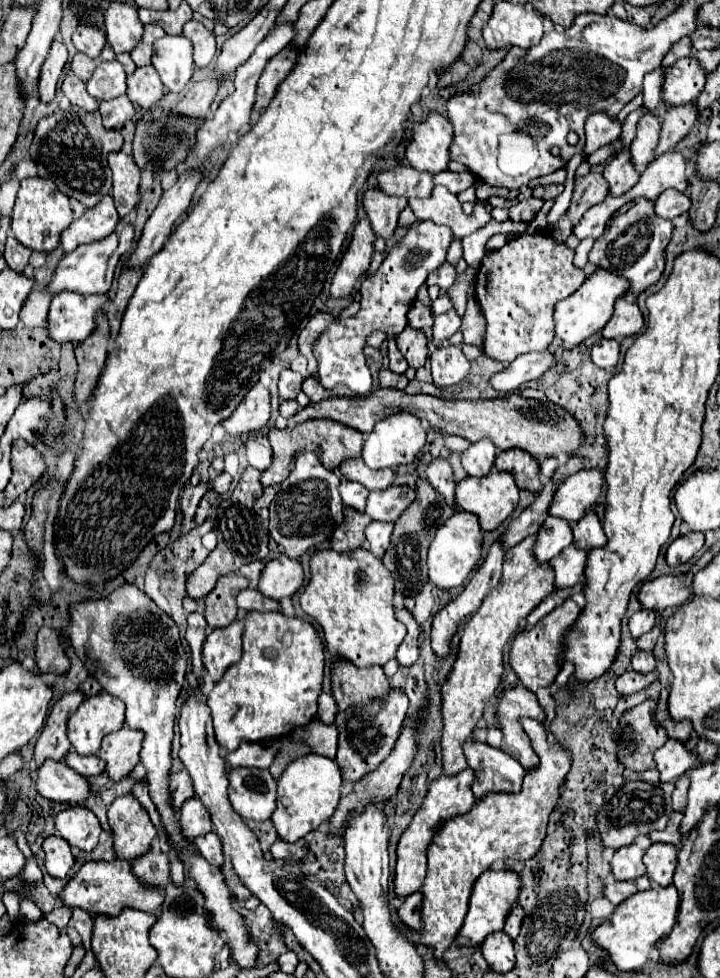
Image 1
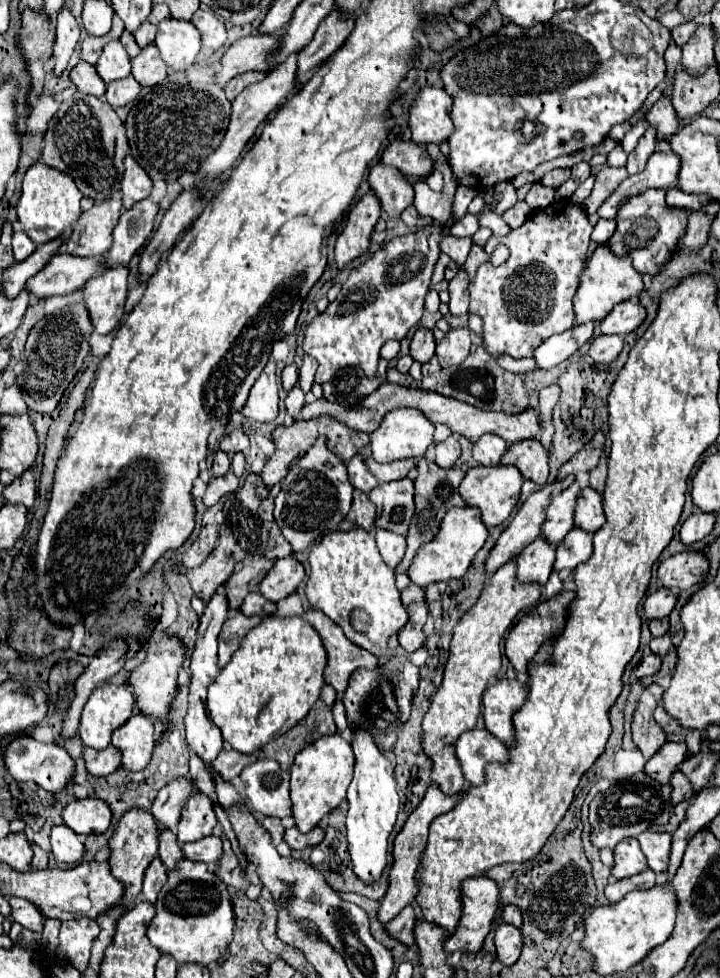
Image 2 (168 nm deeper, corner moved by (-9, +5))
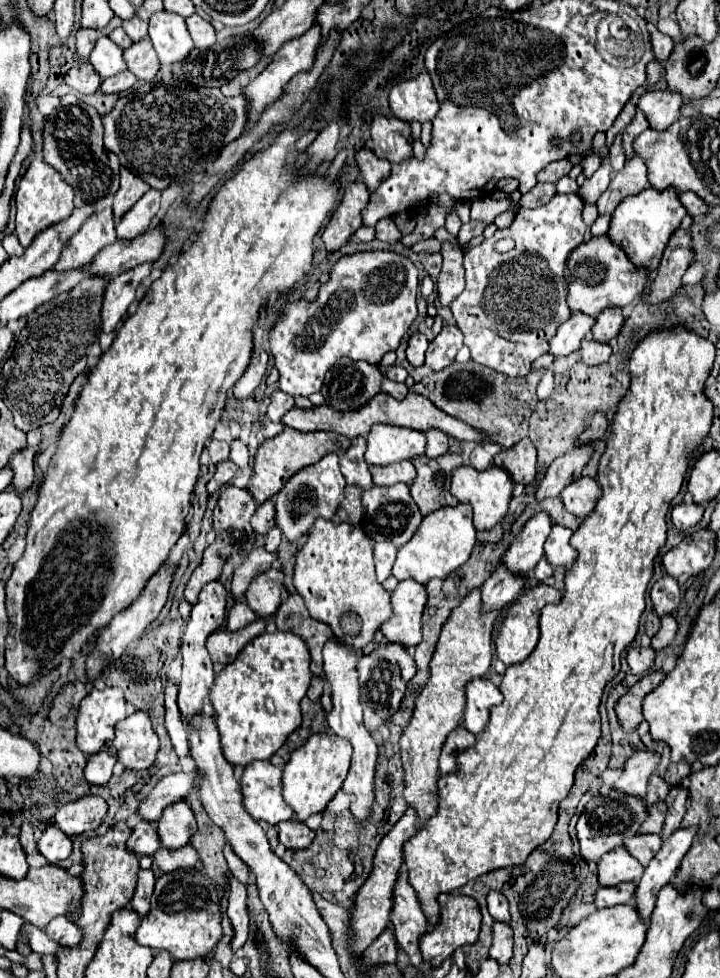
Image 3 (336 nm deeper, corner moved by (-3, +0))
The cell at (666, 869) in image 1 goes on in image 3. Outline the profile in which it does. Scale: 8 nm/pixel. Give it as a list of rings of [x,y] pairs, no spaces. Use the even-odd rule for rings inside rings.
[[[634,835],[634,837],[626,839],[624,845],[630,851],[630,855],[634,855],[646,867],[650,863],[650,859],[658,853],[662,839],[658,835]]]

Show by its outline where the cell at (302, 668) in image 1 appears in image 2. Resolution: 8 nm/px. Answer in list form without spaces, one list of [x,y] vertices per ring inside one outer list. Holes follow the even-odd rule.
[[[266,616],[250,634],[246,634],[232,660],[220,670],[216,680],[208,686],[210,718],[220,728],[222,738],[230,742],[234,750],[242,754],[254,754],[272,738],[296,726],[296,722],[300,722],[308,714],[308,710],[320,698],[320,690],[324,686],[324,666],[326,650],[318,632],[306,620],[302,620],[300,616]]]

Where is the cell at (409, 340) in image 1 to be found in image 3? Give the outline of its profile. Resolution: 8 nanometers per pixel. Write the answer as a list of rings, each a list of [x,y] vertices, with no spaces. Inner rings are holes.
[[[414,333],[408,341],[408,349],[406,349],[406,357],[410,361],[412,367],[422,367],[424,365],[424,355],[428,349],[428,339],[424,333]]]

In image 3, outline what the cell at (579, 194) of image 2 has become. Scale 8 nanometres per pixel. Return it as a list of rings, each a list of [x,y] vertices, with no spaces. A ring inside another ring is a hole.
[[[588,155],[588,157],[584,157],[582,167],[584,167],[584,177],[590,179],[590,177],[594,175],[594,171],[600,167],[600,157],[596,157],[596,155]]]

